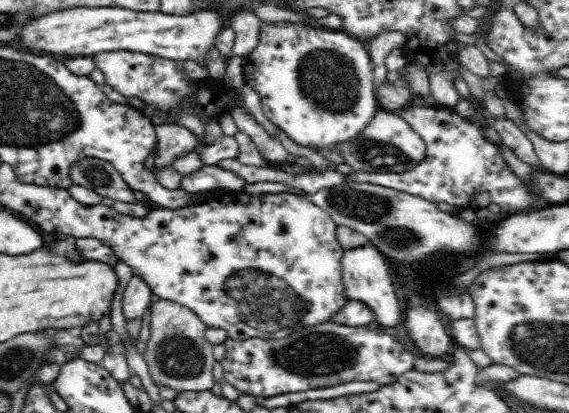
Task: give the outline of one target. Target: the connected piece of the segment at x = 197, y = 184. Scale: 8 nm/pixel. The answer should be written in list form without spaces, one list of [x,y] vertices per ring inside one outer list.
[[[210,164],[195,173],[183,176],[181,189],[199,194],[212,190],[241,190],[245,184],[246,180],[235,172]]]

